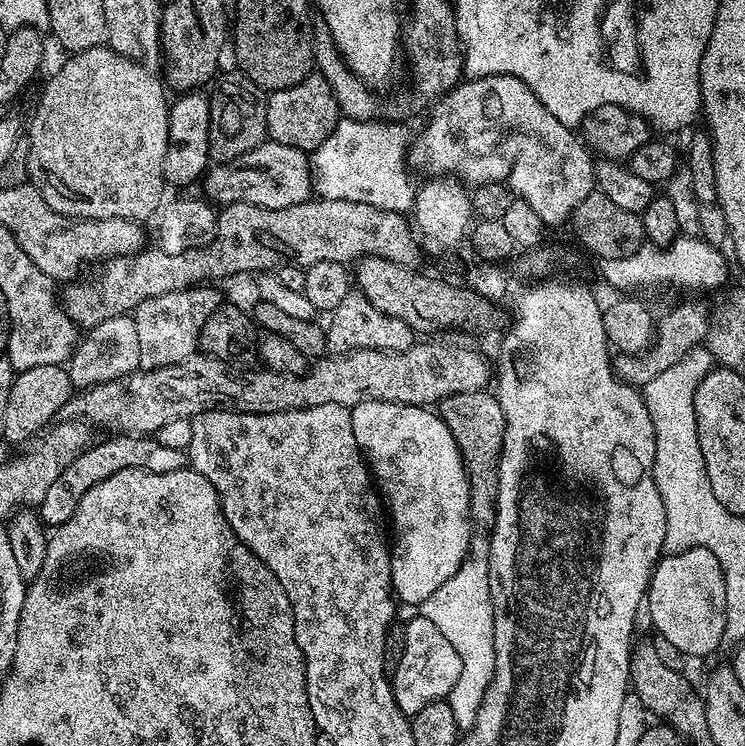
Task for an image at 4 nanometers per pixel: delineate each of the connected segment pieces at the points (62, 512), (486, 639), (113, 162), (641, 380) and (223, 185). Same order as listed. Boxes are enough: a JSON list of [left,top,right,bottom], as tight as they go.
[[38,434,186,530],[418,551,496,729],[26,46,169,221],[614,300,710,386],[203,142,310,210]]

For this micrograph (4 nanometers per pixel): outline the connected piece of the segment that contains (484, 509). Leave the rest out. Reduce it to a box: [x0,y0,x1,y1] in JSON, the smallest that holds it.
[438,390,504,529]

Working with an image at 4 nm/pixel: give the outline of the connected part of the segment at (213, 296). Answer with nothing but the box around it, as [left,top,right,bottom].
[131,286,221,368]

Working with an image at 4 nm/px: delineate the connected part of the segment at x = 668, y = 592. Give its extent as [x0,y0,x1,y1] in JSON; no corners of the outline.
[646,548,726,657]

